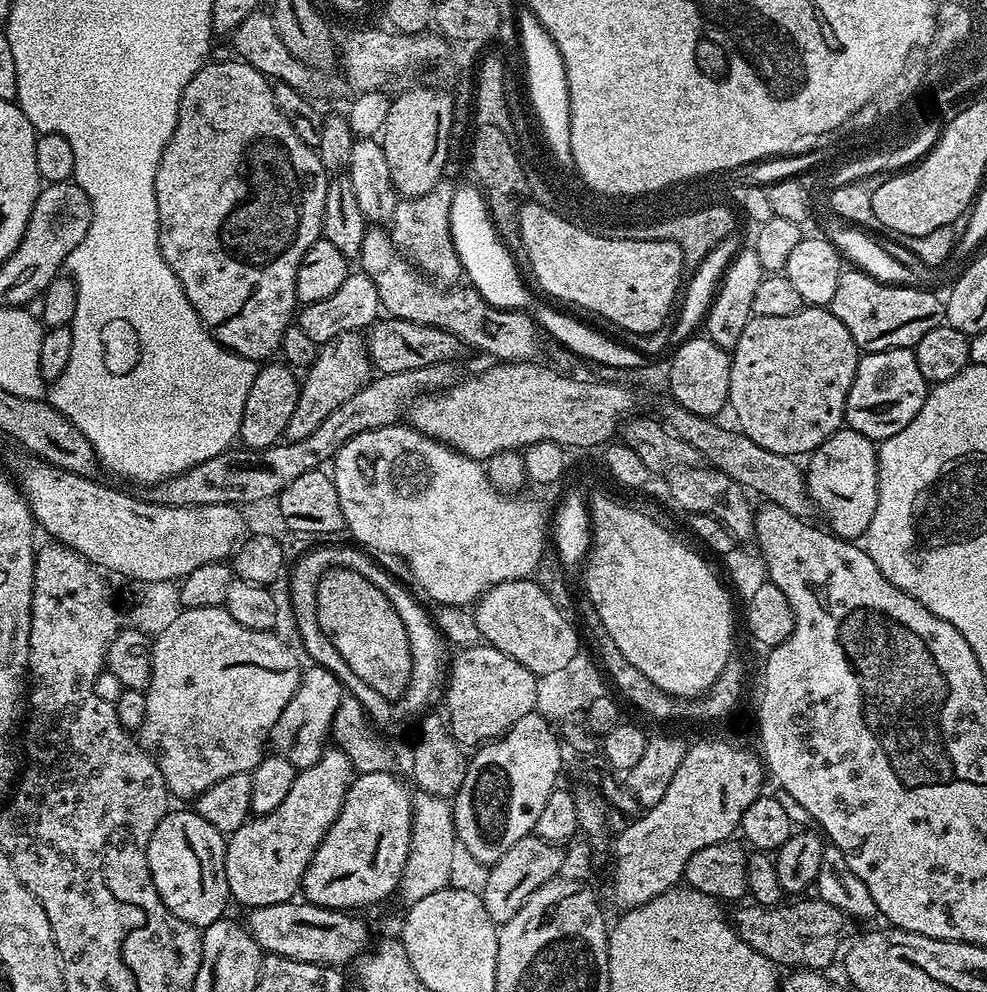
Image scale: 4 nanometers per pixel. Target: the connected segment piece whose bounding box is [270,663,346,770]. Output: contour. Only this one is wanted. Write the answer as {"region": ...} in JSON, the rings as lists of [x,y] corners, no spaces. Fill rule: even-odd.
{"region":[[[313,663],[311,667],[305,667],[301,671],[300,684],[286,702],[270,733],[271,747],[276,747],[273,748],[275,755],[286,758],[286,762],[290,762],[298,770],[314,766],[324,755],[330,740],[332,719],[338,710],[338,702],[346,694],[344,685],[334,673],[317,663]]]}

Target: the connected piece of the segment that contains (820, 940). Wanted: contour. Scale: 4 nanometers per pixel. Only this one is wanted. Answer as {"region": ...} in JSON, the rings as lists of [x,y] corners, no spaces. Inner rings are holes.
{"region":[[[822,899],[797,900],[799,900],[797,904],[785,903],[783,906],[753,903],[752,908],[740,908],[736,913],[731,913],[730,919],[737,934],[773,964],[777,966],[785,964],[785,969],[788,970],[802,968],[828,970],[835,960],[837,963],[841,955],[842,945],[845,943],[844,931],[850,923],[849,917],[843,910],[828,905]]]}

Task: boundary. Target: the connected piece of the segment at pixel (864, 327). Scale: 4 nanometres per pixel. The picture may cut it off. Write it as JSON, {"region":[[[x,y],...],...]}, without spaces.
{"region":[[[859,270],[849,271],[840,273],[830,311],[842,326],[846,326],[846,330],[850,330],[850,338],[854,338],[861,353],[891,348],[915,349],[923,336],[945,323],[945,301],[941,297],[939,300],[934,293],[923,292],[920,286],[896,287],[880,283]]]}

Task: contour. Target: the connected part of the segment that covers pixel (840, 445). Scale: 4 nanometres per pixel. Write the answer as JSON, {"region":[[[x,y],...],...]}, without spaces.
{"region":[[[842,426],[807,457],[808,497],[819,511],[820,508],[824,511],[823,523],[832,535],[856,542],[870,526],[870,518],[874,518],[874,510],[878,510],[877,451],[870,437]]]}

